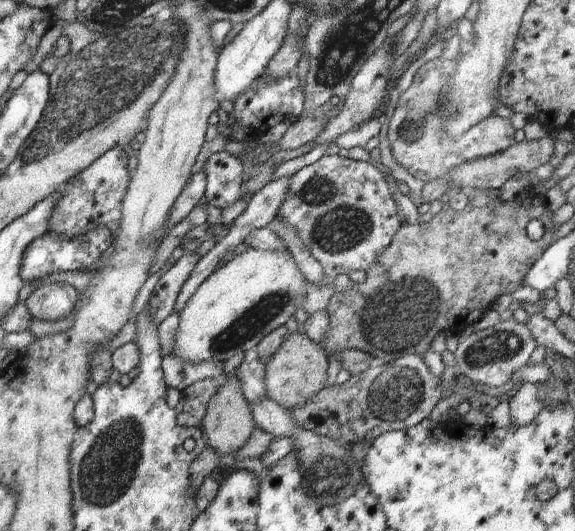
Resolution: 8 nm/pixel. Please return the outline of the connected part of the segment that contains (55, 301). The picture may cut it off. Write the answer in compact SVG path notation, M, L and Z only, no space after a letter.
M53 282L37 288L24 304L32 318L59 321L69 316L78 300L77 290L73 286L63 282Z

